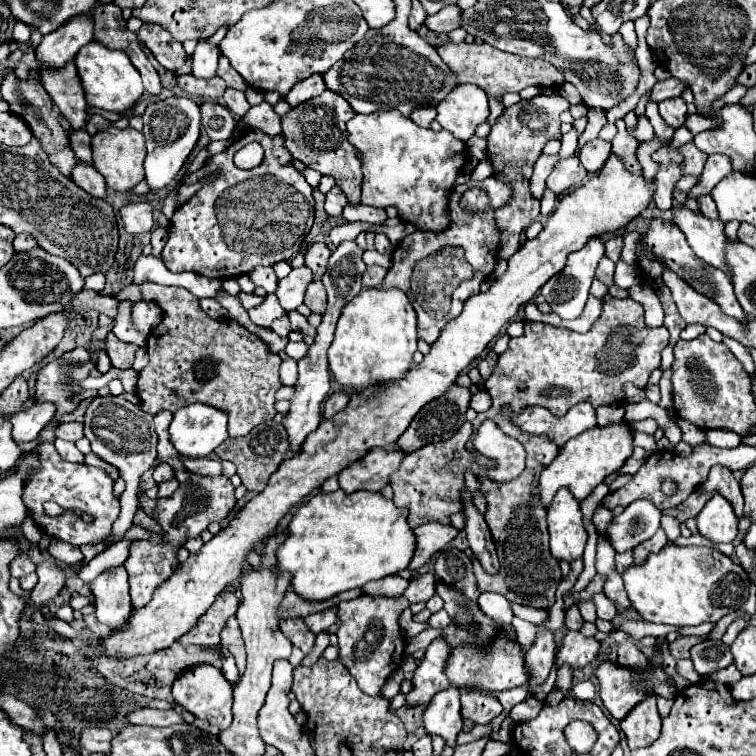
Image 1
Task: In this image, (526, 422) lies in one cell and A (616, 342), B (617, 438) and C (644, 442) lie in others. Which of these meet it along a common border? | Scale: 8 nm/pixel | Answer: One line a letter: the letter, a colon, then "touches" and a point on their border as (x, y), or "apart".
A: touches (551, 412)
B: touches (578, 435)
C: apart

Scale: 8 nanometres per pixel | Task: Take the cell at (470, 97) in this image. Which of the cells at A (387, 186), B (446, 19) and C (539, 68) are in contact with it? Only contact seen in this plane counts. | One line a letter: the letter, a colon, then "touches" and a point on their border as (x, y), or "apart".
A: touches (453, 135)
B: apart
C: touches (478, 86)

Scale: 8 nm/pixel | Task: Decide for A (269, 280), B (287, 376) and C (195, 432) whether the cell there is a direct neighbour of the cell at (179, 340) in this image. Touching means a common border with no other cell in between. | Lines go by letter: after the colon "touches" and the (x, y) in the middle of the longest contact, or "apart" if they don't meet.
A: apart
B: touches (279, 374)
C: touches (210, 406)

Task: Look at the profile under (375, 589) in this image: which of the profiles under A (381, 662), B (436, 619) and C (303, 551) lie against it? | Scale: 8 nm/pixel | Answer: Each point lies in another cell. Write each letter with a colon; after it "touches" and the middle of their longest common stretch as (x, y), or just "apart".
A: touches (382, 596)
B: apart
C: touches (380, 579)

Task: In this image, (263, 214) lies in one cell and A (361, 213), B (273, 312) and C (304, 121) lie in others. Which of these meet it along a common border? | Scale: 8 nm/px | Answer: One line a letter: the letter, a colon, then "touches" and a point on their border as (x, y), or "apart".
A: apart
B: apart
C: touches (286, 147)

